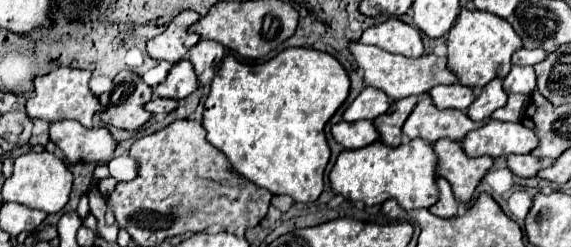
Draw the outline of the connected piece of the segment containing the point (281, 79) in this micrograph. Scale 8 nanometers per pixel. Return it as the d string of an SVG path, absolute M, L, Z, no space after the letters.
M286 48L268 62L240 62L228 54L216 72L210 94L204 104L204 128L208 142L228 156L236 170L256 186L272 194L288 194L294 202L314 202L324 190L324 168L330 160L330 148L324 136L324 124L346 100L350 78L342 64L312 48Z

